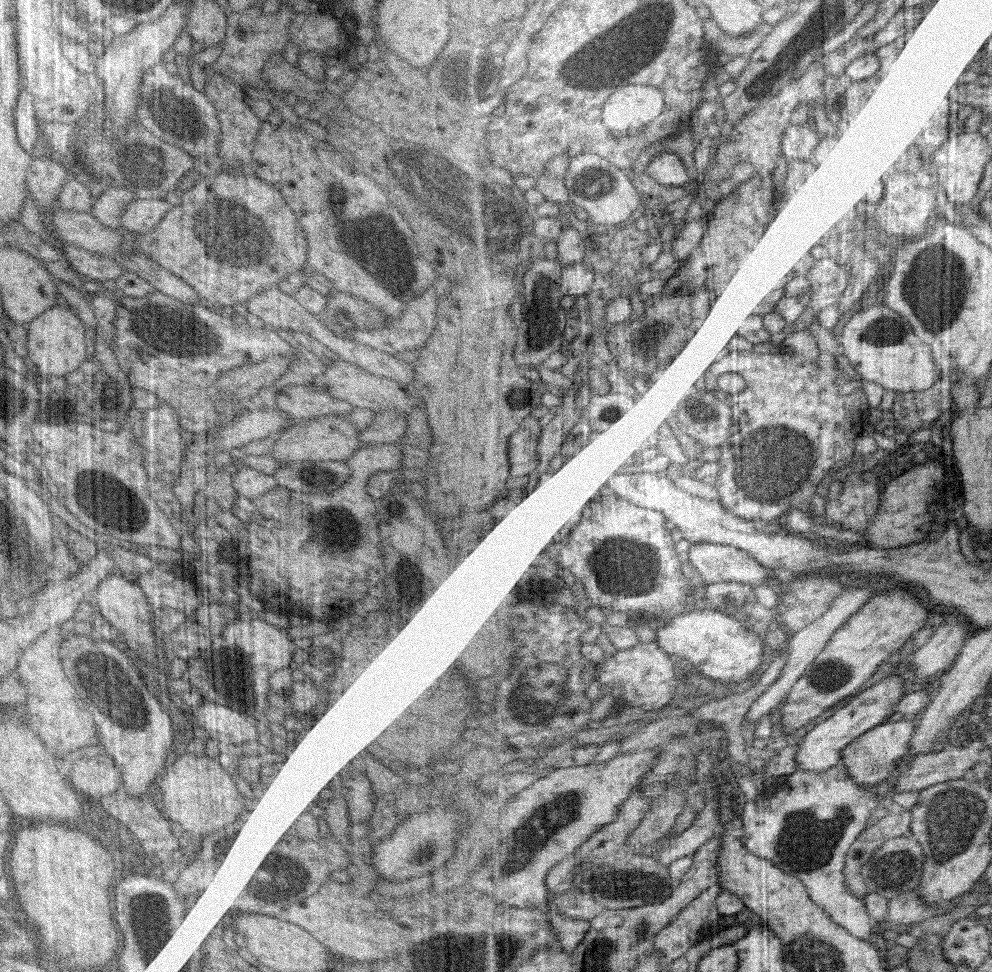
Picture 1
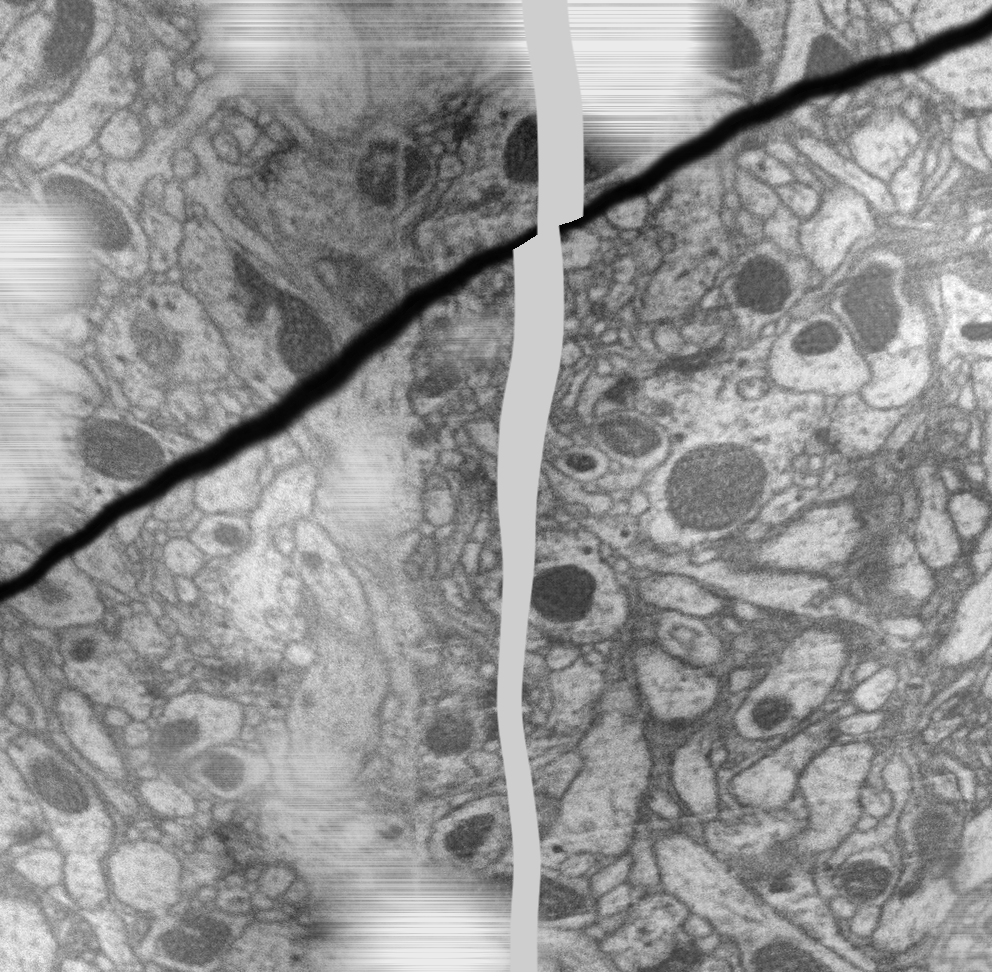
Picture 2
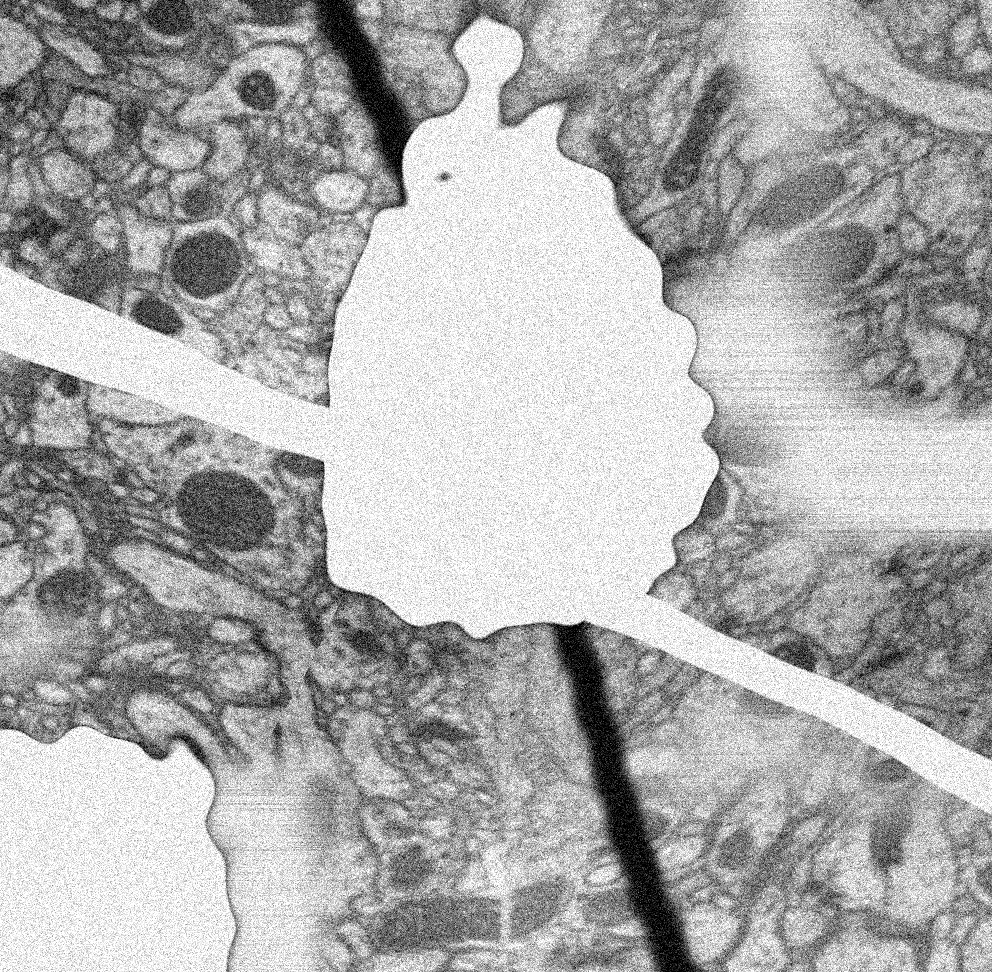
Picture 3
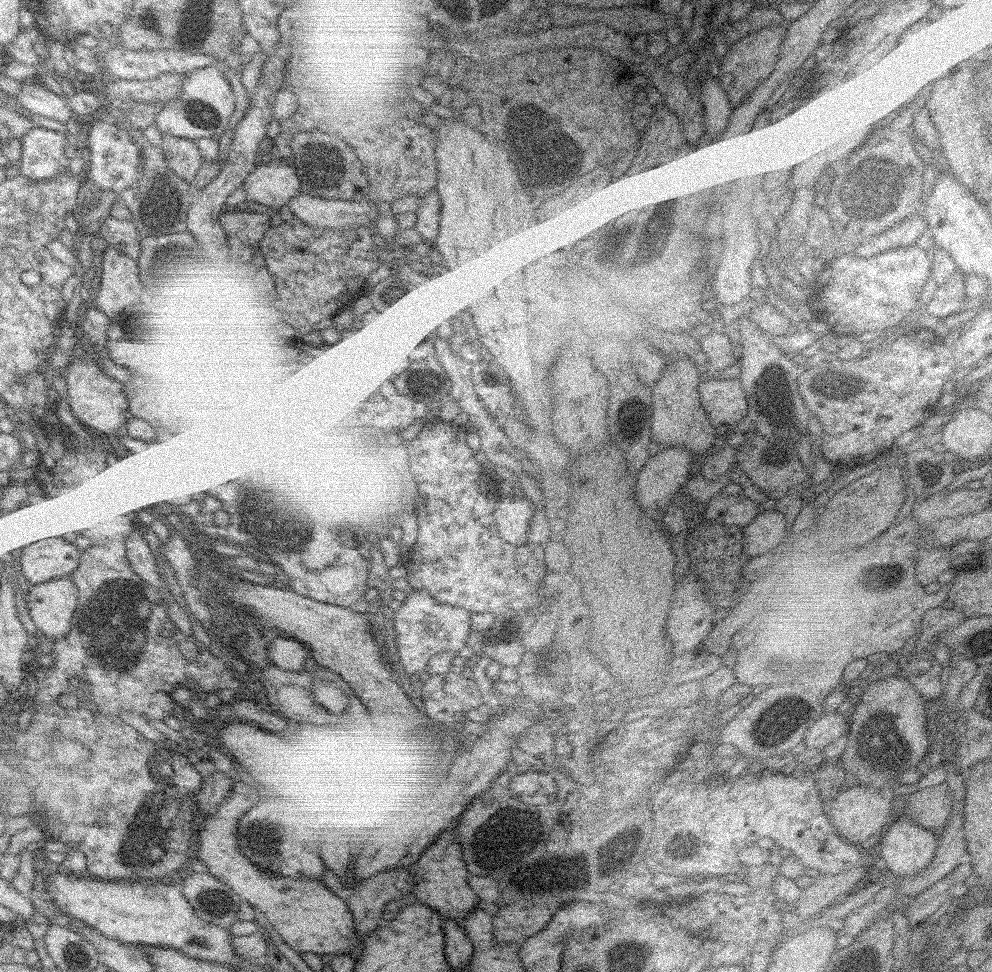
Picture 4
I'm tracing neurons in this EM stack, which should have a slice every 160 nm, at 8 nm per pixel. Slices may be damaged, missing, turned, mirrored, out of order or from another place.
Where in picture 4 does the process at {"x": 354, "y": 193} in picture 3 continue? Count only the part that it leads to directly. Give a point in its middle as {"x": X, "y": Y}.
{"x": 272, "y": 185}

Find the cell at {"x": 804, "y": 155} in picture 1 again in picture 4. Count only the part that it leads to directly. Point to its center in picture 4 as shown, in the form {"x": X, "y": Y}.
{"x": 113, "y": 160}

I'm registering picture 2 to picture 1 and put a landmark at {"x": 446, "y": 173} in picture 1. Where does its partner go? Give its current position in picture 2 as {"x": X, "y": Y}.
{"x": 369, "y": 276}

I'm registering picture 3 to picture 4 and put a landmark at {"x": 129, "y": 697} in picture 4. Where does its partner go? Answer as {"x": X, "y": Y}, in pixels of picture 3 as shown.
{"x": 66, "y": 680}

